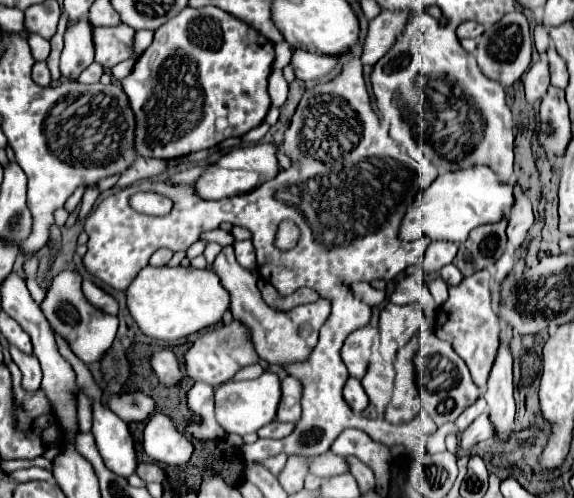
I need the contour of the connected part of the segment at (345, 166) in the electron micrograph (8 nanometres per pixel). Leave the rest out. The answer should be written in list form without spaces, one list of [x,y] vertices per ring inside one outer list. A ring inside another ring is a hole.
[[[353,57],[345,65],[343,73],[339,77],[335,77],[333,81],[319,83],[319,85],[305,91],[305,95],[303,95],[303,99],[293,115],[293,121],[291,121],[289,129],[285,131],[283,151],[285,151],[285,155],[289,155],[293,159],[293,167],[289,171],[281,171],[275,179],[263,183],[261,187],[257,187],[249,193],[237,195],[237,197],[229,197],[229,199],[221,199],[221,201],[205,201],[205,199],[199,199],[193,185],[173,185],[169,181],[149,181],[149,179],[107,195],[97,205],[93,215],[89,215],[85,219],[85,233],[89,235],[89,241],[87,241],[89,251],[83,257],[83,265],[87,267],[89,273],[93,273],[101,281],[109,283],[113,289],[125,291],[129,287],[129,283],[135,279],[135,275],[139,275],[139,271],[149,263],[149,257],[157,249],[167,247],[171,251],[185,251],[199,239],[199,235],[203,231],[217,229],[219,223],[231,223],[231,225],[239,225],[239,227],[249,229],[251,235],[255,237],[259,275],[267,277],[267,281],[277,289],[277,293],[281,297],[293,293],[297,287],[311,287],[323,299],[331,301],[331,315],[319,331],[319,341],[317,341],[317,347],[313,349],[313,355],[309,355],[309,359],[305,363],[289,363],[289,367],[285,367],[285,371],[289,375],[299,377],[305,383],[305,391],[303,391],[303,399],[301,399],[301,405],[303,405],[301,421],[295,425],[293,433],[287,435],[285,439],[279,439],[279,441],[257,439],[253,445],[243,445],[241,451],[243,451],[245,459],[263,461],[263,459],[275,457],[279,453],[305,455],[305,457],[321,455],[321,453],[329,451],[331,443],[337,439],[337,435],[349,427],[365,431],[373,441],[383,443],[387,447],[403,445],[407,449],[415,449],[421,443],[421,433],[419,433],[419,427],[415,421],[405,423],[405,425],[393,425],[393,423],[379,421],[379,419],[367,419],[367,417],[355,413],[351,407],[347,407],[341,391],[343,391],[345,381],[349,379],[349,371],[347,371],[339,351],[341,351],[347,335],[359,327],[365,327],[372,315],[371,307],[367,306],[367,303],[363,303],[359,297],[355,297],[353,283],[371,283],[373,279],[389,281],[389,279],[395,279],[405,269],[406,275],[409,276],[412,275],[413,263],[419,265],[423,261],[429,239],[417,239],[417,241],[403,243],[403,239],[397,239],[397,227],[401,227],[401,219],[403,219],[405,211],[409,211],[409,203],[413,203],[413,199],[417,197],[417,191],[423,191],[425,187],[429,187],[429,183],[433,183],[433,179],[437,179],[437,167],[429,159],[423,159],[423,161],[413,159],[411,155],[407,155],[405,149],[401,149],[399,143],[395,143],[391,139],[385,123],[371,107],[371,97],[367,93],[367,85],[363,79],[363,65],[361,65],[359,57]],[[331,143],[357,143],[357,145],[351,151],[343,153],[341,159],[331,159]],[[133,191],[155,191],[155,193],[167,195],[173,199],[173,211],[169,215],[163,215],[163,217],[139,215],[129,207],[129,197],[133,195]],[[283,219],[295,221],[297,227],[301,229],[299,245],[293,251],[285,251],[285,253],[275,249],[275,245],[271,243],[271,235],[275,235],[277,225]]]

